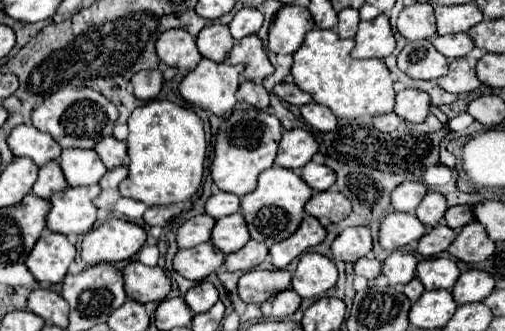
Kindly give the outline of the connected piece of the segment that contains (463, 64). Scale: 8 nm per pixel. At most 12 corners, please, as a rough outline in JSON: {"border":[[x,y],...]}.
{"border":[[465,55],[449,63],[449,73],[437,83],[447,93],[465,95],[481,81],[477,59]]}

